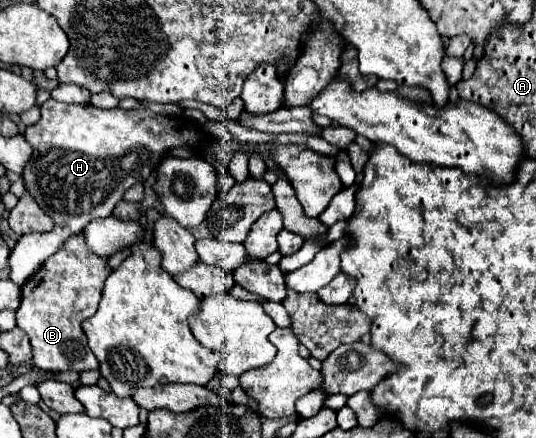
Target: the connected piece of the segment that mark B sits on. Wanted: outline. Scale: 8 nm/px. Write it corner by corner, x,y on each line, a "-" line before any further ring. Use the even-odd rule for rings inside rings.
75,234
69,236
61,250
49,256
43,266
21,286
17,326
25,330
31,340
33,364
37,368
49,372
83,372
99,366
91,348
87,346
87,336
81,322
97,312
103,284
109,274
111,268
107,258
101,260
101,256
93,256
93,252
85,248
81,234

